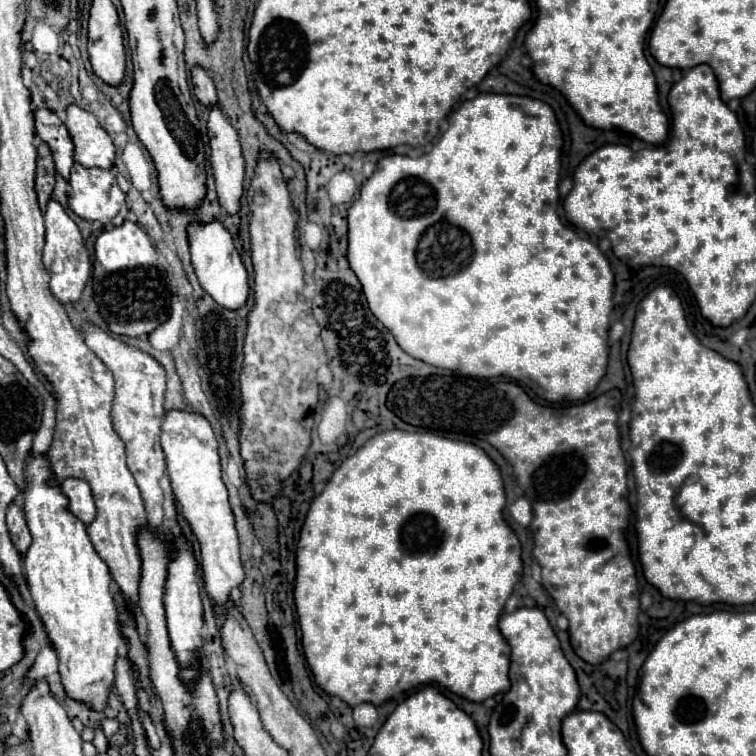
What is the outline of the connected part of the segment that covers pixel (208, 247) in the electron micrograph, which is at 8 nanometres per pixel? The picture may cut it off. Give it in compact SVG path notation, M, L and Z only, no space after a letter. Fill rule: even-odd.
M218 219L208 223L194 221L188 225L188 245L192 253L194 271L204 291L222 307L228 307L228 309L242 307L248 297L248 273L244 269L244 263L240 259L238 249L234 247L234 241L228 229Z

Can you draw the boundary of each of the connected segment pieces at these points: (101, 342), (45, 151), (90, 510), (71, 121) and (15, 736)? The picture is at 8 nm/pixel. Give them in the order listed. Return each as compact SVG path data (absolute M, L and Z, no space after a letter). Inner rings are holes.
M86 323L84 325L84 341L90 347L90 351L102 359L102 363L112 371L116 381L116 395L112 405L112 425L114 431L120 435L120 439L126 445L126 457L128 457L128 469L136 479L136 485L140 487L142 501L146 507L146 519L148 525L156 531L162 531L164 521L164 495L160 489L160 479L166 471L166 461L160 445L160 427L164 421L164 389L166 389L166 377L164 369L154 361L150 355L142 353L136 347L128 347L122 341L114 339L112 335L104 333L96 325Z
M40 143L38 145L38 169L36 169L36 193L38 193L42 211L46 211L50 193L54 189L54 175L56 175L56 169L54 169L52 151L46 143Z
M66 479L62 483L62 493L68 497L68 511L74 513L84 525L90 525L96 517L94 499L90 487L82 479Z
M72 103L66 109L64 123L74 141L76 163L100 169L110 169L114 165L114 143L90 111L84 111Z
M19 714L11 735L4 741L4 745L8 747L8 745L16 745L16 743L24 743L27 742L28 737L28 724L24 717Z

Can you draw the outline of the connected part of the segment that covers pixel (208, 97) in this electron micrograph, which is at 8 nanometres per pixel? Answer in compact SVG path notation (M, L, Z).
M192 65L190 79L192 79L192 87L194 87L194 93L200 99L200 103L206 107L214 105L216 103L216 89L214 89L212 75L206 69L202 69L200 65Z

